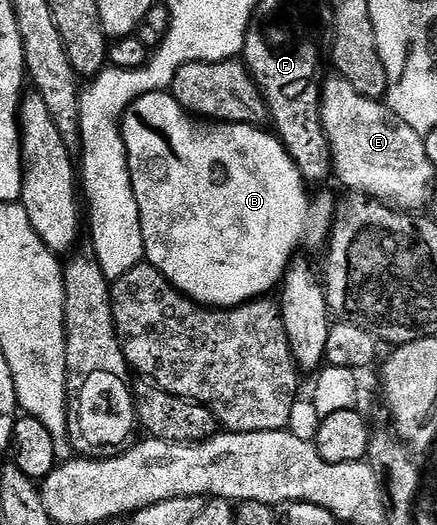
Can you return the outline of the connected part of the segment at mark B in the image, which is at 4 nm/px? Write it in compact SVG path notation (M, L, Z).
M156 92L141 96L123 113L121 119L123 143L127 153L127 167L131 177L133 196L137 200L137 212L141 216L141 232L145 240L145 258L168 278L185 297L192 302L198 302L204 308L230 308L240 306L242 302L251 302L262 299L271 289L282 283L283 275L287 273L291 259L300 243L309 246L322 247L326 243L331 232L331 220L335 217L334 197L323 194L314 202L307 192L303 174L300 173L295 162L289 156L286 148L282 146L274 133L267 134L258 125L249 122L212 122L200 120L192 116L177 104L177 100L169 92Z

